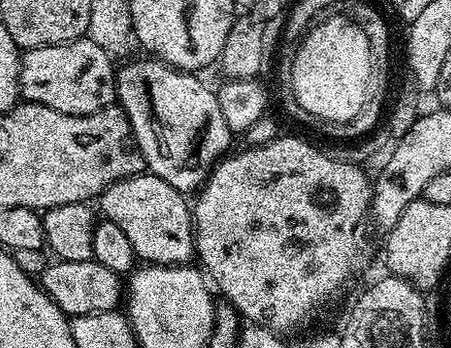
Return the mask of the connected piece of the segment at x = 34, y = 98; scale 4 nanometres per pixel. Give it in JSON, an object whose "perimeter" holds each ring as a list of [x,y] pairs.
{"perimeter":[[[85,38],[27,49],[20,58],[20,94],[27,103],[50,106],[62,114],[85,116],[113,107],[117,65],[97,42]]]}

